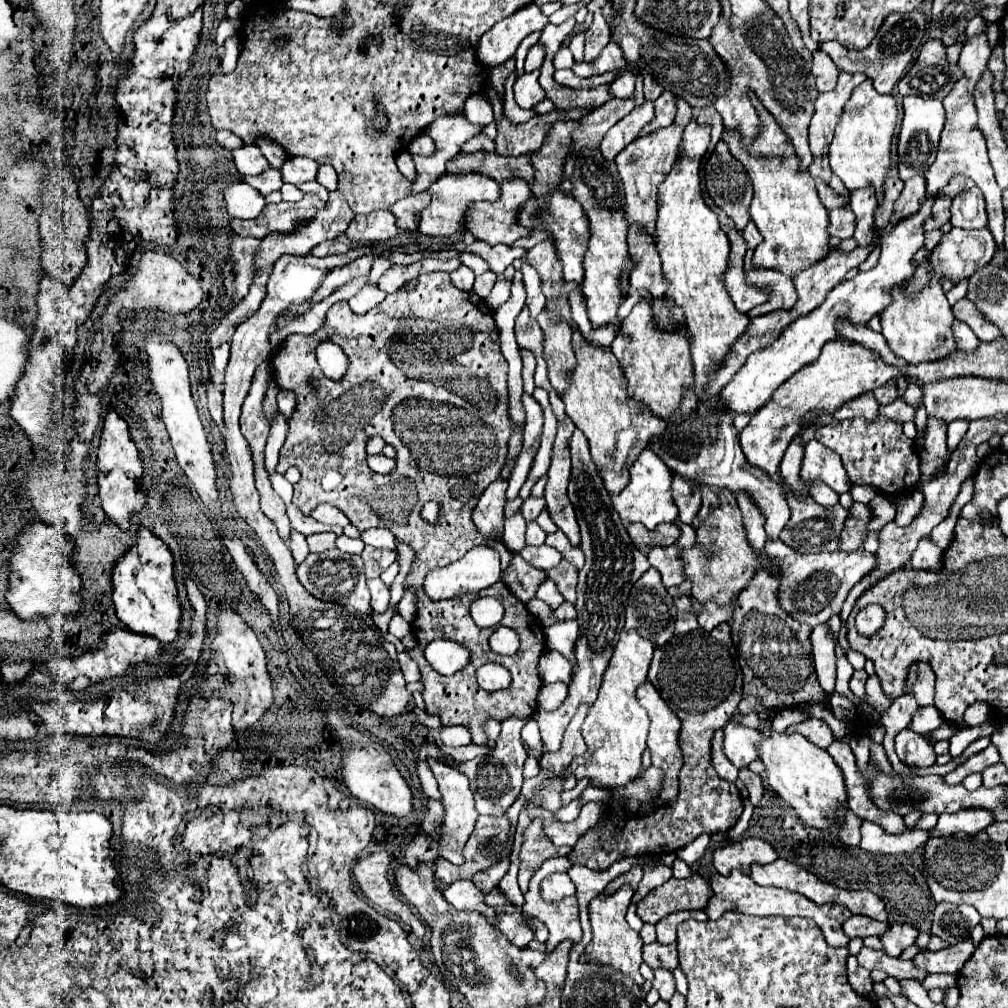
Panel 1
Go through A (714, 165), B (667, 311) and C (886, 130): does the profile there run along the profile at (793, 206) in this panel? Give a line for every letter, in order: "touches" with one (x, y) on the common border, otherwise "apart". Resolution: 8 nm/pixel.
A: touches (746, 173)
B: apart
C: apart

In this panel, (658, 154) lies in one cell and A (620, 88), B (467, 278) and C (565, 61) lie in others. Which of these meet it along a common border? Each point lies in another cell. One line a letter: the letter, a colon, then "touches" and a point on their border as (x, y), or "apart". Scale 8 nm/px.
A: apart
B: apart
C: apart

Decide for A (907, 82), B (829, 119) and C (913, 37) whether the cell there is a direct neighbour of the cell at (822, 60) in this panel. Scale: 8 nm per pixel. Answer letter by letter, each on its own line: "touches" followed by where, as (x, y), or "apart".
A: apart
B: touches (835, 87)
C: touches (831, 58)

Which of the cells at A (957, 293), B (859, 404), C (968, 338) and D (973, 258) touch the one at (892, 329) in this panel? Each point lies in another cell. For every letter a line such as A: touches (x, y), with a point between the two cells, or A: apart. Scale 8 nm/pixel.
A: touches (947, 300)
B: apart
C: touches (952, 335)
D: touches (936, 273)

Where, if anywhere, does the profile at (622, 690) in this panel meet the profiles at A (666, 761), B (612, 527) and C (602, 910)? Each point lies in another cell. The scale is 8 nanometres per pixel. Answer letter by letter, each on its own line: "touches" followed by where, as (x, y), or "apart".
A: touches (645, 712)
B: touches (606, 668)
C: apart

